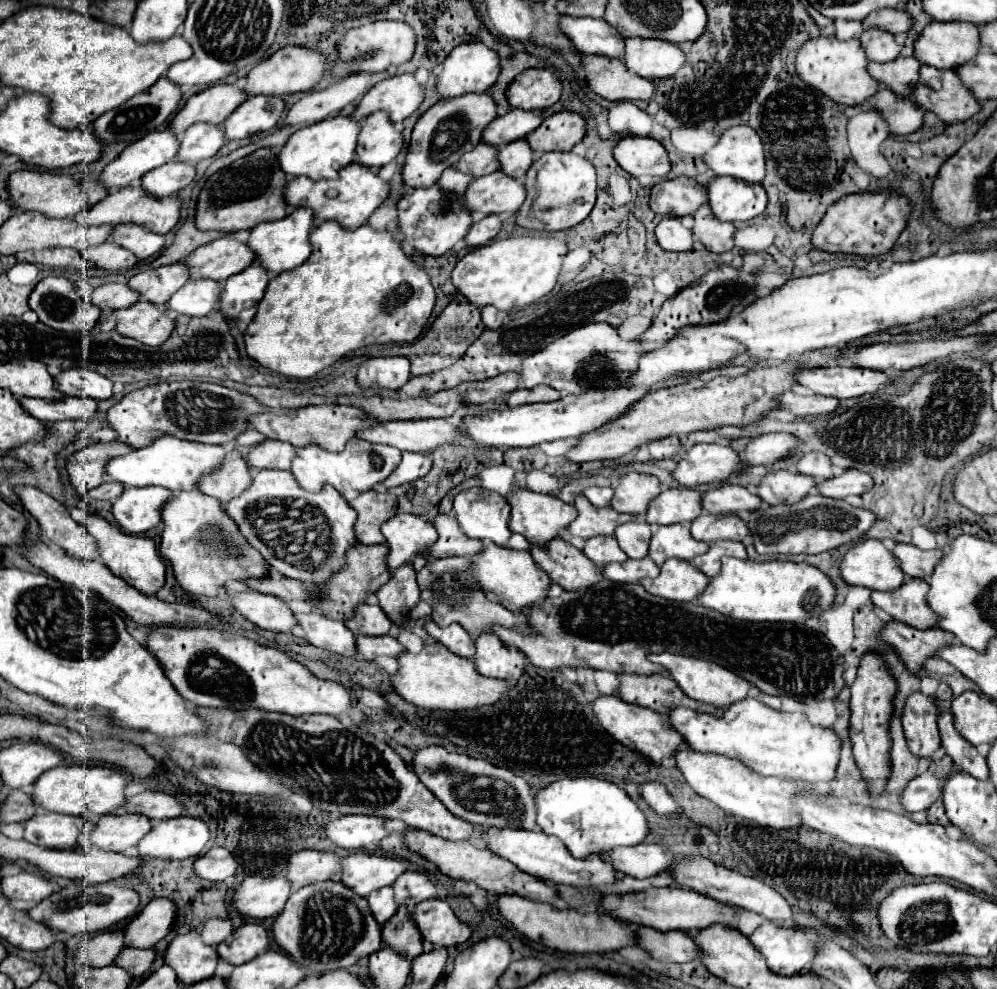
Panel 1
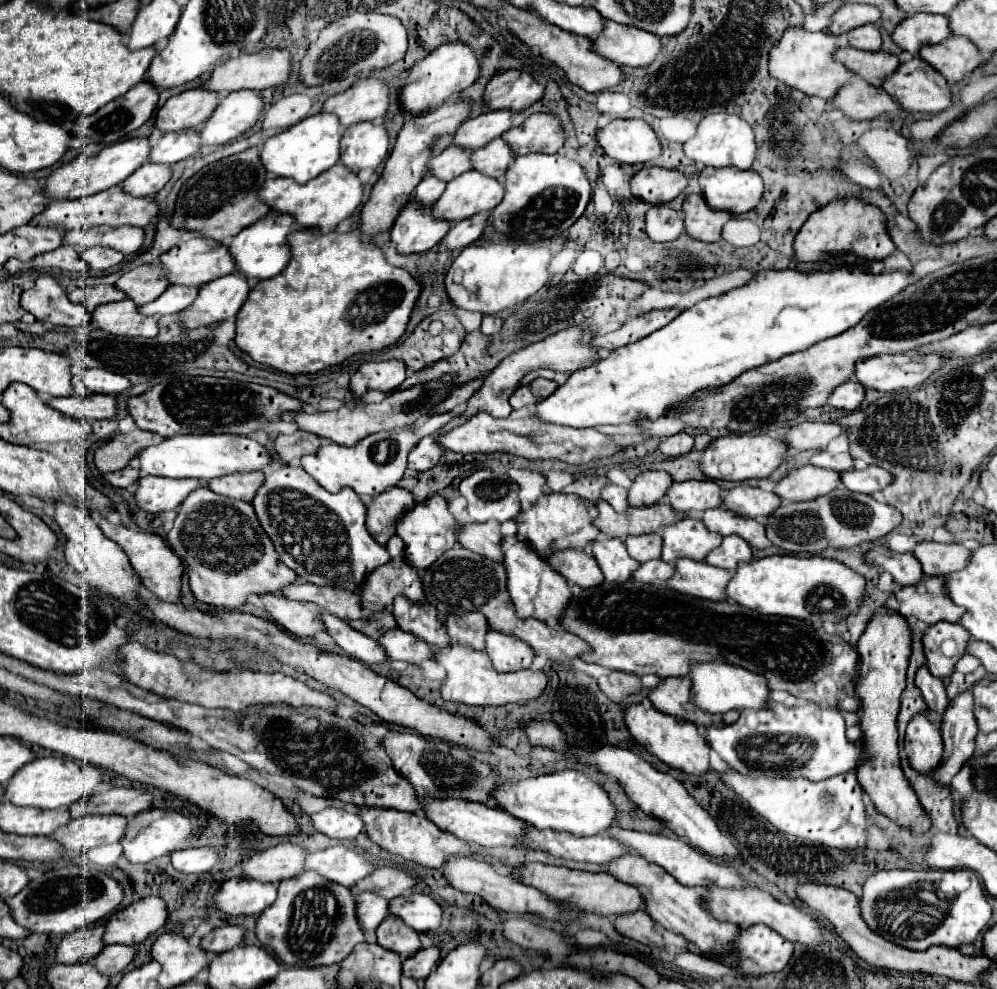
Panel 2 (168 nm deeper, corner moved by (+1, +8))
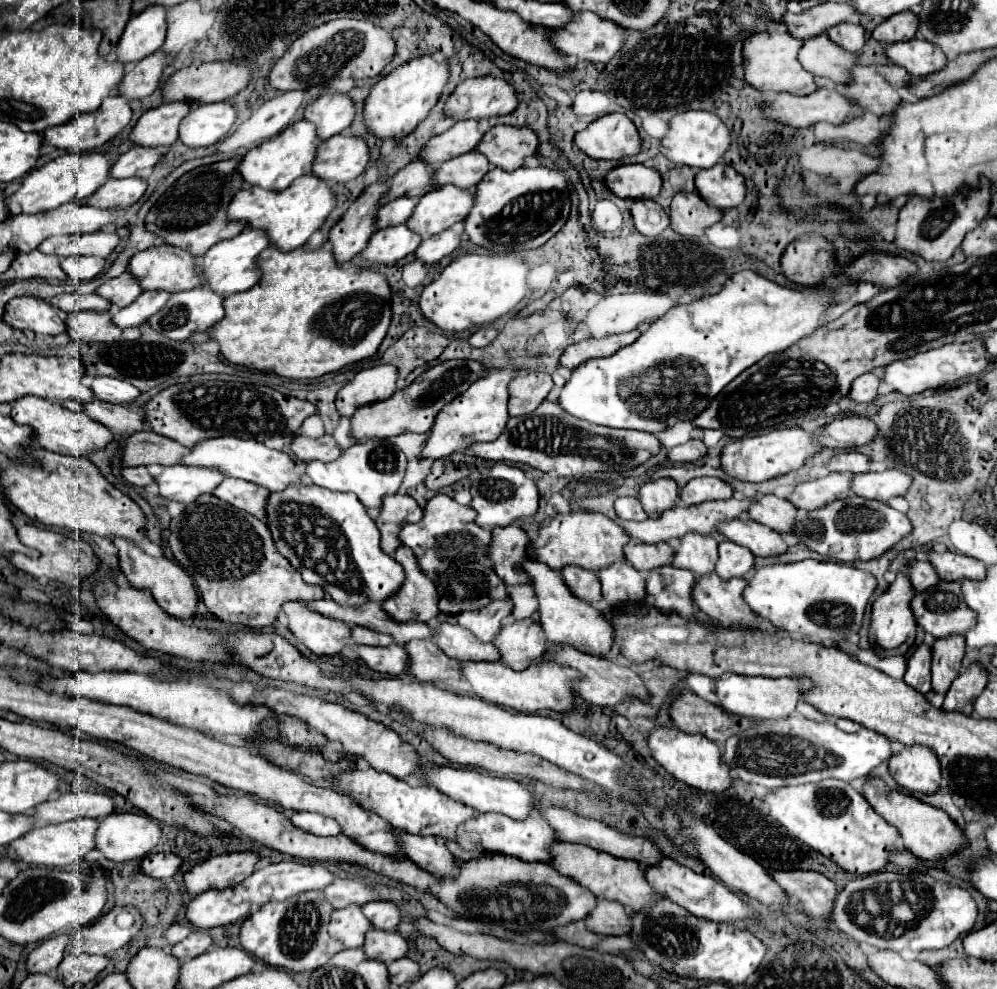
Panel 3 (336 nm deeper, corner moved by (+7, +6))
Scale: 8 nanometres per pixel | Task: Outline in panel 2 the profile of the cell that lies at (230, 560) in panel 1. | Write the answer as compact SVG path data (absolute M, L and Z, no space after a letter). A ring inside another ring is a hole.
M207 486L191 492L179 506L179 516L167 534L167 542L189 570L195 598L217 608L237 610L247 604L247 596L251 594L281 592L299 580L297 572L279 560L273 542L259 526L253 506L219 496Z

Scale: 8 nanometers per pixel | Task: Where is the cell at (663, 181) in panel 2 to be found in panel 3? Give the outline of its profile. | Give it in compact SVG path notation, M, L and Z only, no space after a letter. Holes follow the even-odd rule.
M625 164L607 174L607 184L611 192L619 198L653 200L663 188L663 176L659 170L647 168L643 164Z

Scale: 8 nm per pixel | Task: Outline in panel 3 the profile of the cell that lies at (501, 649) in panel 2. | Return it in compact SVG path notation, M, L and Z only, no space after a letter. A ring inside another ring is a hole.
M537 616L515 620L511 626L505 626L493 640L501 652L501 664L513 670L525 670L535 664L545 652L545 636L539 626Z

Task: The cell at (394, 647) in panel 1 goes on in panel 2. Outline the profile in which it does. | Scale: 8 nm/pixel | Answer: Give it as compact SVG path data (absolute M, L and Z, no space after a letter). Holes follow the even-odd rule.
M401 628L389 630L387 634L383 634L383 638L379 638L379 642L383 644L383 648L387 650L387 656L391 660L421 664L423 660L433 660L433 656L435 656L433 648L427 642L423 642L421 638L413 636L411 632L405 632Z

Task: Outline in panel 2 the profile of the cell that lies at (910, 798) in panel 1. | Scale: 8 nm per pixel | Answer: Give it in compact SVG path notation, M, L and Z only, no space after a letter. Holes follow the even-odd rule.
M969 690L957 694L949 702L947 710L943 712L941 730L945 738L945 752L933 776L937 778L937 782L949 784L951 778L975 752L975 736L979 728L973 716L973 696Z

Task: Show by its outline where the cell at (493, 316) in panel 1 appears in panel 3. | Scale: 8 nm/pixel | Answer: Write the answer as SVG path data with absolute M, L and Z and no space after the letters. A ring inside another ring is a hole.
M481 326L471 334L469 344L471 346L487 346L495 340L495 336L497 336L497 330L493 326Z

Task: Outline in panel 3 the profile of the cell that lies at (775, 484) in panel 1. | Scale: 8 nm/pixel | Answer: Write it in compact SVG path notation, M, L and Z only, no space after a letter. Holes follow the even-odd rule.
M827 474L817 480L805 480L803 484L797 484L795 490L789 494L789 502L795 508L811 510L811 508L821 508L833 500L841 500L849 494L849 484L851 484L851 474Z

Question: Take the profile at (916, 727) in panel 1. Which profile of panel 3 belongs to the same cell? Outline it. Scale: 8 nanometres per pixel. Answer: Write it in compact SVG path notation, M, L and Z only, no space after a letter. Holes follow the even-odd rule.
M907 746L889 760L889 770L901 788L907 792L933 794L939 788L941 766L931 748Z

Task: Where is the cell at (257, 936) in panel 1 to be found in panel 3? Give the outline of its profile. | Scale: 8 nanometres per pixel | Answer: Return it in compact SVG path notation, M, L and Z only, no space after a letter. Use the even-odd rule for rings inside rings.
M193 930L183 942L175 944L171 948L171 952L173 952L173 956L177 956L183 962L183 960L191 960L199 954L205 954L211 946L213 946L213 938L209 936L207 930Z

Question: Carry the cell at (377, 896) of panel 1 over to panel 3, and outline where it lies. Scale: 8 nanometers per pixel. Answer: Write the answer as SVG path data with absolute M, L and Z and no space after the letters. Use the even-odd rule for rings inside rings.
M357 904L335 910L331 914L329 932L331 932L331 936L339 938L345 944L345 948L363 946L365 932L369 928L373 928L373 924L369 924L369 920L365 920L365 914L361 912L361 906L357 906Z

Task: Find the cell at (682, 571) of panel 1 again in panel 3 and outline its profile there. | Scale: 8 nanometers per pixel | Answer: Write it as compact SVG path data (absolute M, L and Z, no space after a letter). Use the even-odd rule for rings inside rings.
M715 572L697 576L693 586L693 602L697 608L723 626L757 626L757 616L743 602L741 592L747 586L743 578L721 580Z

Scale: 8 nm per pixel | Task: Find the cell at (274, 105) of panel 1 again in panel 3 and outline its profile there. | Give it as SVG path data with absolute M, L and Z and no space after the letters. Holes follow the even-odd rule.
M231 100L201 104L183 120L179 138L189 148L215 146L229 134L235 120L237 108Z

